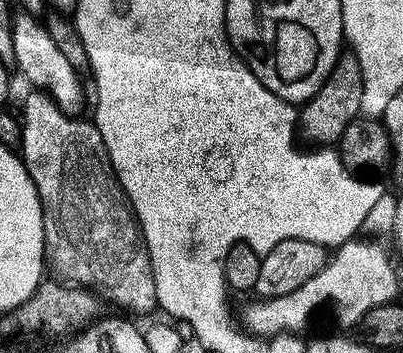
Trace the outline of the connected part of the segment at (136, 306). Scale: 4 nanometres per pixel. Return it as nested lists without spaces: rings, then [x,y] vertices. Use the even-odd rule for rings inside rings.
[[[37,91],[29,95],[31,97],[20,112],[20,156],[26,164],[32,183],[36,183],[44,211],[44,239],[49,272],[57,280],[87,289],[103,302],[111,301],[126,311],[138,315],[155,312],[158,297],[146,240],[142,237],[142,228],[138,225],[138,216],[130,206],[128,195],[114,173],[97,125],[90,119],[78,121],[75,125],[58,125],[58,117],[61,118],[63,112],[54,100]]]

